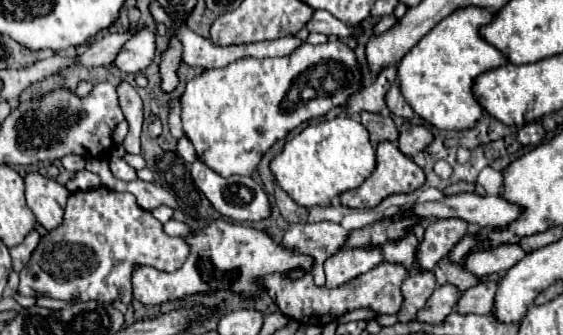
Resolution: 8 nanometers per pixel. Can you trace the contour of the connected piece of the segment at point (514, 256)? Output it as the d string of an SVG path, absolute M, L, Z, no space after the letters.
M500 245L500 247L488 249L488 251L476 251L476 253L468 255L466 269L472 271L474 275L478 275L478 277L480 275L490 275L490 273L502 275L504 271L514 267L524 257L526 257L526 251L522 251L522 247Z

